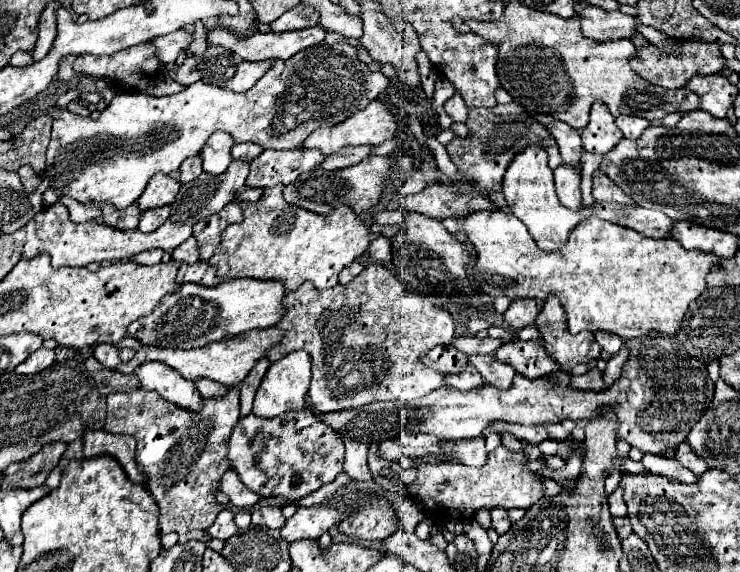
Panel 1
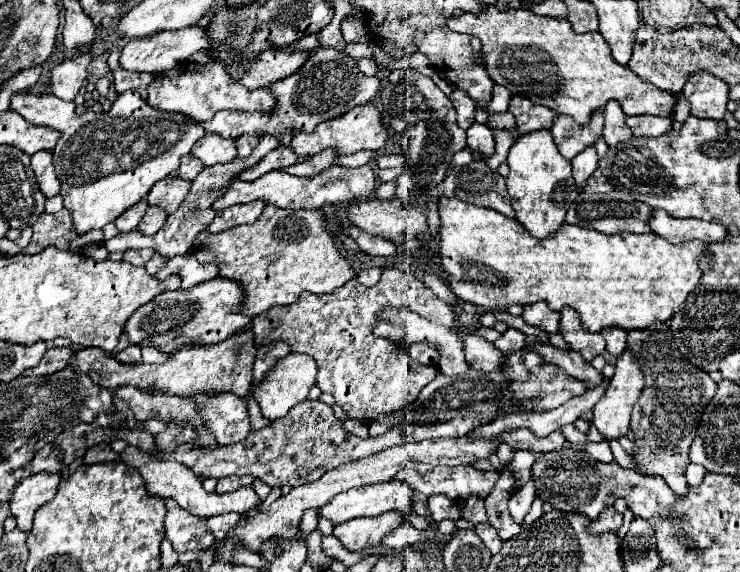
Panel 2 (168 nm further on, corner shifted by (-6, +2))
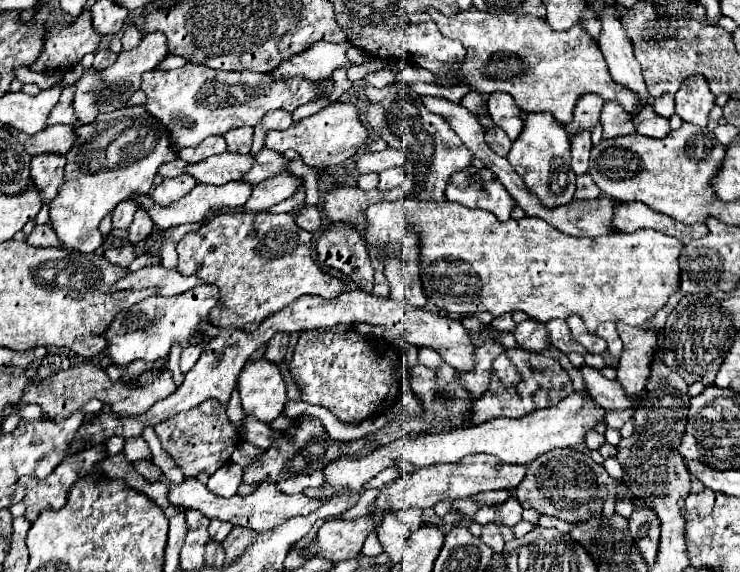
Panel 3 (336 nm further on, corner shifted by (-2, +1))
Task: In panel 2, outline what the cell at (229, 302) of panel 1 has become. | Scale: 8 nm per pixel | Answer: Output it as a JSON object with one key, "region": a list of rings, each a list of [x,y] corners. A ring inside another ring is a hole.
{"region":[[[214,278],[188,290],[162,292],[152,302],[140,306],[124,326],[130,344],[152,346],[160,352],[172,352],[180,344],[214,344],[236,334],[252,322],[250,316],[240,312],[244,306],[244,290],[240,282]]]}

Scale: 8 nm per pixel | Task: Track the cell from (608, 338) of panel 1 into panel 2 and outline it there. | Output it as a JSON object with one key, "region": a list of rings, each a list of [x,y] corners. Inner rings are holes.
{"region":[[[606,328],[602,330],[602,336],[606,338],[606,350],[612,354],[612,356],[618,356],[626,350],[626,330],[622,328]]]}

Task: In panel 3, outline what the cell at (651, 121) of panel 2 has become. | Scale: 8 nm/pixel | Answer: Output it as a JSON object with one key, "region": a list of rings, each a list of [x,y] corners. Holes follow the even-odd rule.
{"region":[[[644,105],[638,115],[634,115],[634,127],[640,135],[662,139],[670,133],[670,123],[666,117],[656,115],[652,105]]]}

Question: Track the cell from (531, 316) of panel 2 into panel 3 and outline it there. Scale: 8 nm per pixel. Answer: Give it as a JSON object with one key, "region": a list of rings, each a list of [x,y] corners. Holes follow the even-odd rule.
{"region":[[[552,319],[546,323],[548,325],[548,333],[550,333],[550,341],[556,349],[560,349],[562,353],[572,353],[572,351],[582,351],[582,347],[572,339],[568,325],[564,319]]]}

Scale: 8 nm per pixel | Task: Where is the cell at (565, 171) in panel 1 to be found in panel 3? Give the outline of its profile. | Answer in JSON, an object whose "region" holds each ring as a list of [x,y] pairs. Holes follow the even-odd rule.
{"region":[[[580,131],[580,135],[572,135],[570,145],[572,145],[572,169],[576,175],[582,175],[588,169],[588,157],[590,157],[590,149],[592,149],[590,133]]]}

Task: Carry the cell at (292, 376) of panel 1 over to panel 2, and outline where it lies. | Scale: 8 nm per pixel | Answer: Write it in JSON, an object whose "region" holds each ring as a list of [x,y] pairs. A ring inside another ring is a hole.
{"region":[[[290,352],[286,358],[282,358],[272,372],[266,374],[264,382],[252,392],[252,396],[256,398],[256,402],[260,404],[262,416],[268,420],[276,420],[288,414],[288,410],[300,402],[304,402],[308,398],[310,388],[316,384],[316,374],[318,374],[318,366],[314,358],[308,358],[306,354],[294,354]]]}

